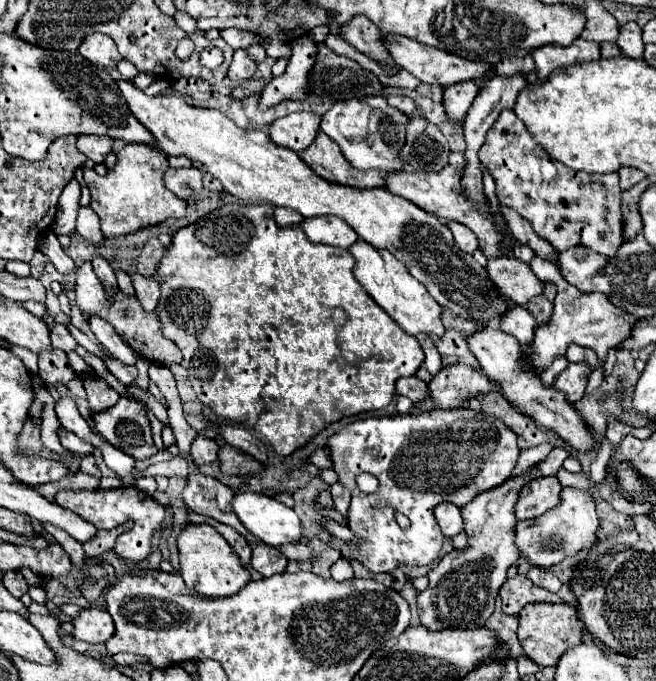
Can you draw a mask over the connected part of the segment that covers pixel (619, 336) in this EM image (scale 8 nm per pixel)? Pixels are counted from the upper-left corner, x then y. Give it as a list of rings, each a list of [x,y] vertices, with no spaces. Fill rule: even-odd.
[[[534,257],[530,262],[530,267],[541,281],[552,281],[557,286],[557,297],[555,297],[555,311],[553,319],[547,325],[539,325],[535,331],[533,345],[527,347],[531,351],[531,359],[539,363],[539,371],[551,365],[551,361],[559,355],[565,355],[565,349],[569,343],[579,343],[583,347],[593,349],[599,358],[599,366],[589,375],[585,395],[597,389],[603,382],[605,361],[607,361],[607,351],[611,347],[617,347],[625,339],[631,337],[631,329],[637,323],[637,317],[627,313],[625,309],[613,305],[607,295],[603,293],[585,293],[567,283],[560,275],[559,268],[550,261]]]

